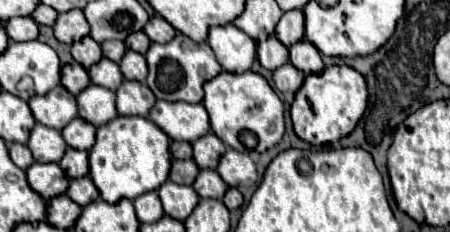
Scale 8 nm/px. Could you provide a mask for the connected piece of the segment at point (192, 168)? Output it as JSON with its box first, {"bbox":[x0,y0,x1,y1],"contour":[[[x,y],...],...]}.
{"bbox":[170,159,198,185],"contour":[[[186,159],[186,161],[172,161],[172,169],[170,169],[170,179],[174,183],[180,183],[180,185],[192,185],[192,181],[196,179],[198,175],[198,165],[192,161],[192,159]]]}

